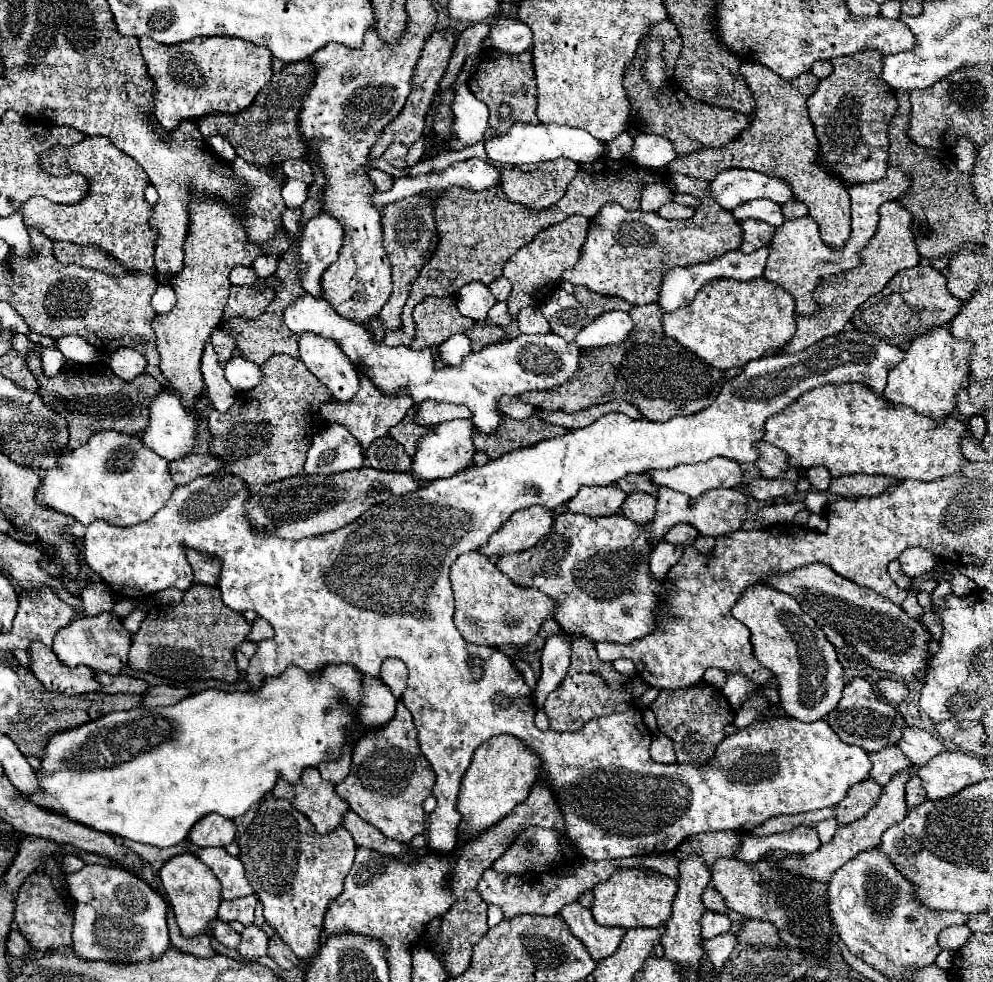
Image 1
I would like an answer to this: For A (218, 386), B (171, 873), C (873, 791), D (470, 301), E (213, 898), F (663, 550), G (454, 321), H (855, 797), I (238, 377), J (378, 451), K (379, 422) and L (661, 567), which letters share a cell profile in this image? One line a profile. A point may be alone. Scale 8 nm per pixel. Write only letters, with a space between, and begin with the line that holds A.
A
B E
C H
D
F L
G
I
J
K

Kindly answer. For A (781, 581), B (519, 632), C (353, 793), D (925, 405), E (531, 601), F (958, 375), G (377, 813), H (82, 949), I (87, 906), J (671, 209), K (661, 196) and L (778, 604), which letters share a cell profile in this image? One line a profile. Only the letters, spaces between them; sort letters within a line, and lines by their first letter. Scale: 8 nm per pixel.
A
B E
C G
D F
H I
J
K
L

